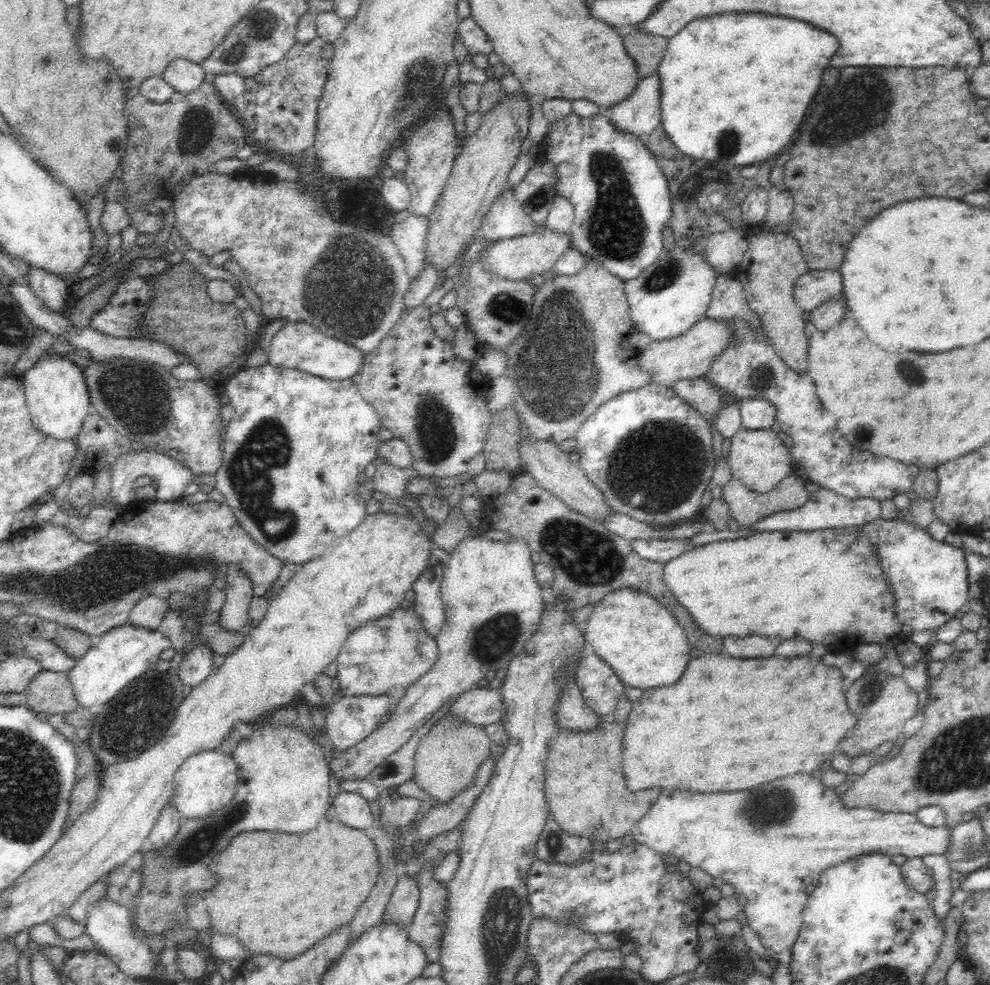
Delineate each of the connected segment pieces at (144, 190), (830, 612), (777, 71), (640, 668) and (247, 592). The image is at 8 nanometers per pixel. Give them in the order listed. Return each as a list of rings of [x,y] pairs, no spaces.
[[[210,79],[205,80],[205,82],[201,84],[201,87],[197,88],[197,90],[194,92],[182,94],[174,91],[173,97],[164,104],[156,104],[151,100],[148,100],[139,91],[139,89],[128,89],[125,91],[125,93],[126,104],[124,109],[124,116],[126,116],[128,140],[127,148],[125,149],[126,153],[121,158],[120,169],[122,170],[122,182],[124,185],[126,185],[126,188],[124,188],[124,195],[126,195],[126,198],[122,200],[121,206],[129,217],[128,225],[134,227],[134,229],[137,230],[138,234],[154,234],[160,227],[161,221],[158,215],[152,215],[151,212],[145,210],[147,203],[153,203],[157,198],[174,198],[174,196],[176,196],[176,194],[174,194],[176,186],[179,185],[180,190],[183,190],[189,180],[195,179],[197,176],[202,176],[203,174],[212,172],[211,168],[214,167],[219,160],[234,157],[238,150],[240,150],[244,145],[248,144],[248,142],[243,130],[243,125],[237,118],[237,114],[233,112],[233,108],[231,108],[230,105],[226,104],[223,98],[218,94],[216,87],[213,85]]]
[[[851,528],[810,532],[760,531],[750,538],[712,542],[694,547],[664,562],[662,581],[696,624],[716,638],[745,637],[748,634],[776,636],[779,639],[804,639],[830,648],[836,642],[883,643],[899,639],[904,631],[894,617],[894,597],[882,575],[874,547],[861,540]]]
[[[724,13],[693,20],[668,38],[656,73],[660,83],[660,124],[679,155],[744,167],[760,164],[790,144],[818,92],[822,70],[838,40],[820,28],[764,13]]]
[[[621,588],[609,592],[594,605],[594,610],[583,629],[587,649],[596,653],[606,665],[610,666],[626,687],[631,686],[644,691],[660,686],[670,686],[680,680],[680,676],[686,670],[686,662],[690,660],[688,637],[674,615],[656,599],[636,589]]]
[[[228,567],[225,570],[226,600],[223,607],[218,610],[218,626],[224,631],[244,631],[249,626],[249,606],[252,596],[252,583],[246,573],[238,567]]]

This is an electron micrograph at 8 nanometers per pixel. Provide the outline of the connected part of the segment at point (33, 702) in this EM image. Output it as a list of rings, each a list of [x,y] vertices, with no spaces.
[[[42,669],[28,683],[25,695],[34,712],[66,714],[79,706],[73,696],[67,671],[52,672]]]

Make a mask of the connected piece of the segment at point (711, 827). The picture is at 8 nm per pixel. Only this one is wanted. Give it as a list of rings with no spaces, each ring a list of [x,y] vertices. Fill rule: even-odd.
[[[800,774],[783,777],[782,780],[774,780],[744,792],[700,794],[664,790],[654,808],[650,808],[650,812],[633,828],[631,834],[634,835],[634,841],[652,848],[662,858],[674,856],[688,863],[690,868],[701,868],[714,881],[732,885],[736,896],[743,894],[747,898],[743,911],[748,924],[760,937],[767,954],[780,964],[789,964],[791,948],[803,922],[803,910],[800,910],[802,884],[812,884],[812,880],[819,878],[827,868],[860,855],[901,854],[906,858],[926,854],[944,855],[948,850],[946,844],[951,830],[946,825],[936,828],[924,826],[914,814],[847,808],[834,789],[823,786],[818,778]]]

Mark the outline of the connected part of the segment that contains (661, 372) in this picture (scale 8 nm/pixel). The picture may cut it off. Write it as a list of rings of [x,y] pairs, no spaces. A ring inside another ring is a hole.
[[[703,319],[682,336],[651,342],[643,351],[638,352],[638,367],[648,375],[648,384],[662,385],[670,389],[679,380],[704,377],[714,356],[718,356],[718,352],[726,348],[732,336],[731,327],[724,321]]]

